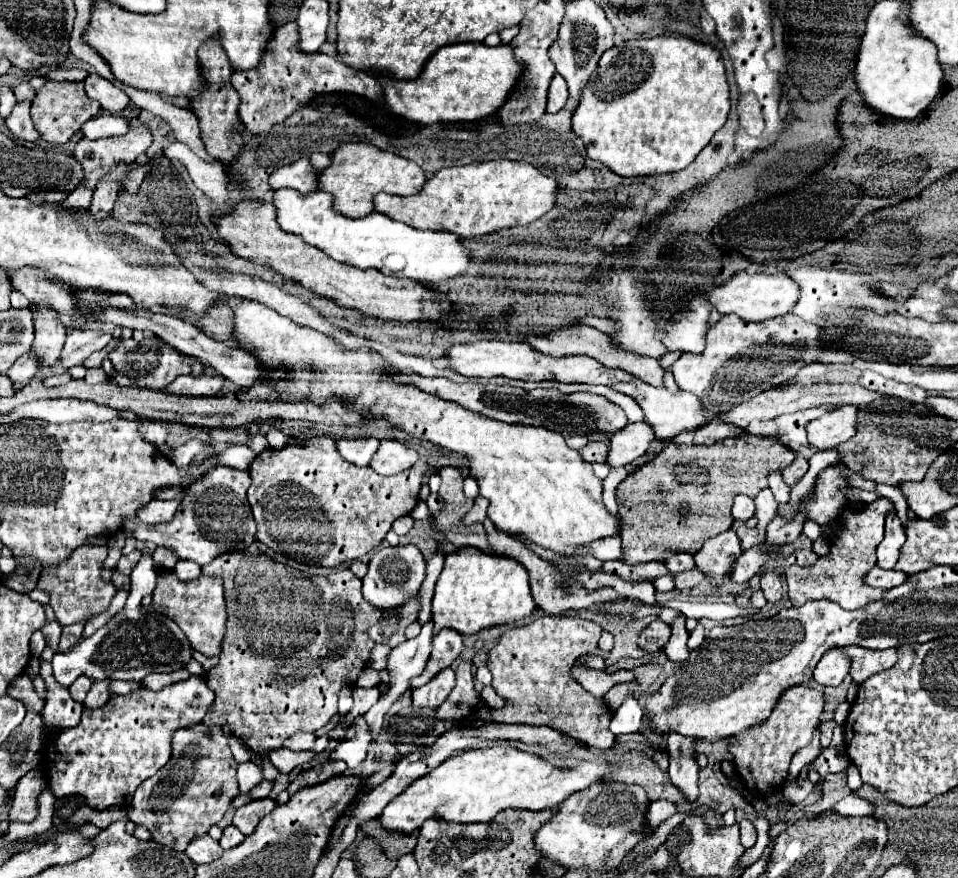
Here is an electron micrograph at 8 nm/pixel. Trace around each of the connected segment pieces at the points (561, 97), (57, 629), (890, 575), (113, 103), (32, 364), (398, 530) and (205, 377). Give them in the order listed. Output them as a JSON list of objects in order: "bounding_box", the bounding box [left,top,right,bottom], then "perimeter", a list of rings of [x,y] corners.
[{"bounding_box":[547,74,569,114],"perimeter":[[[555,74],[551,80],[551,86],[549,86],[549,94],[547,94],[547,112],[549,114],[559,112],[565,106],[567,96],[569,94],[567,94],[567,86],[565,86],[563,78],[559,74]]]},{"bounding_box":[41,622,61,652],"perimeter":[[[47,622],[47,624],[41,628],[41,632],[43,632],[45,638],[47,638],[47,646],[49,646],[53,652],[57,652],[59,636],[61,636],[61,624],[59,624],[59,622]]]},{"bounding_box":[865,566,905,590],"perimeter":[[[875,566],[873,570],[869,570],[869,574],[865,574],[865,584],[873,586],[873,588],[881,588],[881,590],[889,590],[895,588],[899,584],[905,582],[905,574],[897,572],[897,570],[881,570],[879,566]]]},{"bounding_box":[85,74,129,114],"perimeter":[[[89,74],[89,78],[85,80],[85,92],[89,98],[97,100],[103,110],[111,114],[121,114],[129,106],[129,96],[113,82],[97,74]]]},{"bounding_box":[7,352,39,384],"perimeter":[[[27,352],[27,356],[21,356],[15,364],[13,364],[13,368],[7,372],[7,376],[15,382],[15,384],[25,384],[27,380],[31,380],[31,376],[35,376],[37,374],[37,370],[39,370],[39,358],[35,356],[35,354],[31,354],[31,352]]]},{"bounding_box":[393,516,413,536],"perimeter":[[[401,516],[393,522],[393,532],[399,536],[405,536],[413,528],[413,518],[411,516]]]},{"bounding_box":[167,368,225,396],"perimeter":[[[205,368],[205,374],[187,374],[175,378],[167,390],[171,394],[185,394],[185,396],[217,396],[223,390],[225,378],[211,368]]]}]

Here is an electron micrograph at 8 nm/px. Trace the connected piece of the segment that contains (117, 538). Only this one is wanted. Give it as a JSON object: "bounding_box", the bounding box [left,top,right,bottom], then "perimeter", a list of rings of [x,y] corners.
{"bounding_box":[103,532,125,568],"perimeter":[[[123,532],[113,534],[107,540],[107,546],[109,546],[109,554],[107,554],[107,560],[105,560],[105,566],[103,568],[115,568],[117,560],[121,558],[121,548],[125,546],[125,534]]]}

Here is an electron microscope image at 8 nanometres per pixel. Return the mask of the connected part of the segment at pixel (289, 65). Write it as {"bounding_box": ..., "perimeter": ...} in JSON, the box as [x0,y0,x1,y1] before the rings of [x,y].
{"bounding_box":[231,22,383,134],"perimeter":[[[289,22],[275,30],[273,38],[269,40],[269,46],[265,48],[265,58],[261,58],[257,68],[237,70],[231,76],[233,88],[241,98],[239,118],[251,134],[261,134],[271,126],[283,122],[301,104],[307,104],[313,96],[323,92],[351,92],[365,96],[377,104],[381,102],[383,88],[371,74],[351,70],[333,56],[327,56],[327,64],[319,64],[319,54],[305,54],[299,48],[297,30],[289,26],[295,26],[295,22]]]}

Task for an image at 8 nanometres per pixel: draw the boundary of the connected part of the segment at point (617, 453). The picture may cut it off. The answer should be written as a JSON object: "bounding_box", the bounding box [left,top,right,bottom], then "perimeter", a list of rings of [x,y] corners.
{"bounding_box":[605,422,655,468],"perimeter":[[[645,422],[627,424],[623,430],[613,434],[605,464],[609,464],[611,468],[631,464],[635,458],[639,458],[647,450],[651,440],[655,440],[655,436]]]}

